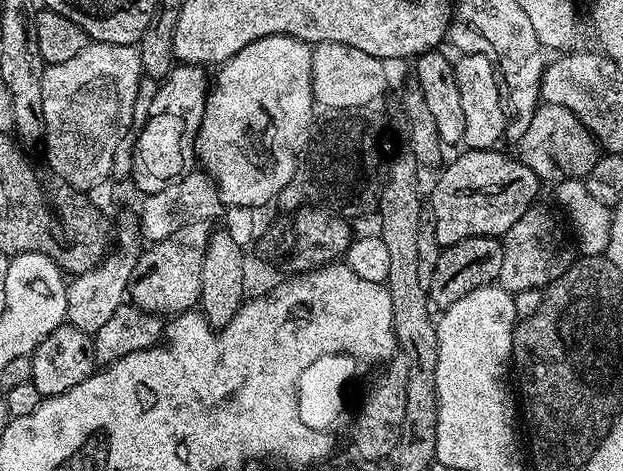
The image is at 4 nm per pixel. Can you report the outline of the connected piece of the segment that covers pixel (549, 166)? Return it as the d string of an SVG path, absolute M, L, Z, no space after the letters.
M545 102L539 103L538 109L532 114L532 122L528 122L528 130L524 130L524 134L518 137L516 147L518 147L517 158L522 161L524 166L528 166L528 169L534 171L542 182L585 180L586 175L592 170L592 166L596 166L600 155L597 140L582 125L582 120L576 118L576 114L572 114L572 110Z

